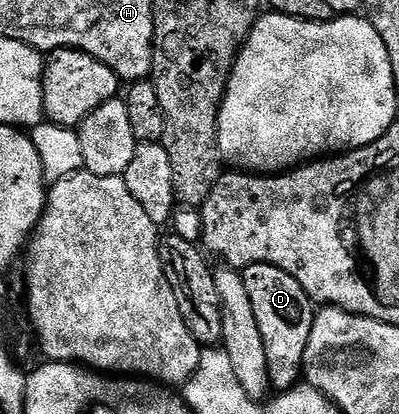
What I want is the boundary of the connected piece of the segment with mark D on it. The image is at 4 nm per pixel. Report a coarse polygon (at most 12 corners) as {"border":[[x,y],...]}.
{"border":[[276,265],[241,268],[271,388],[303,378],[315,304]]}

